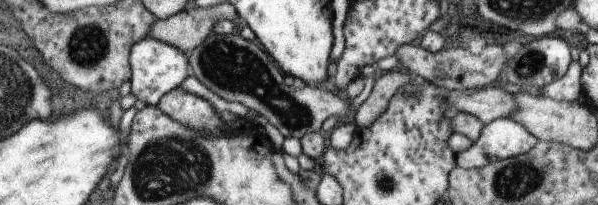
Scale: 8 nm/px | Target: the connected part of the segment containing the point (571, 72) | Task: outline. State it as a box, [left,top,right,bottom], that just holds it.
[540,60,582,102]

